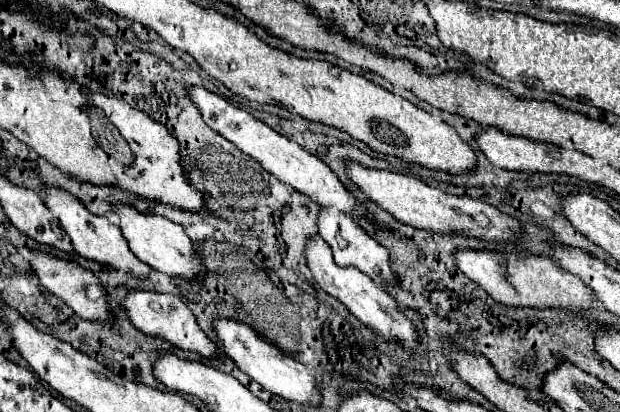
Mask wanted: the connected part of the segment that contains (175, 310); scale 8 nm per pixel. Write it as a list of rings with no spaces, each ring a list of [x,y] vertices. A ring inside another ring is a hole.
[[[136,289],[136,291],[130,291],[128,293],[128,297],[124,299],[122,305],[126,307],[132,323],[142,333],[152,335],[152,337],[160,337],[160,339],[172,343],[174,347],[178,347],[182,351],[192,351],[192,353],[198,353],[198,355],[202,355],[206,359],[218,359],[220,357],[220,351],[214,345],[214,341],[206,337],[206,333],[198,327],[196,317],[192,315],[192,311],[178,297]]]

